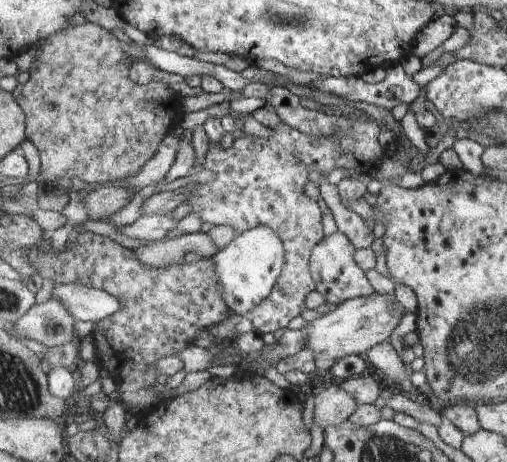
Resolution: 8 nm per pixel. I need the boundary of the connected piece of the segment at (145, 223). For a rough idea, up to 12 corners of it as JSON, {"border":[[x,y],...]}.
{"border":[[173,213],[142,216],[117,232],[136,240],[163,240],[179,225]]}

